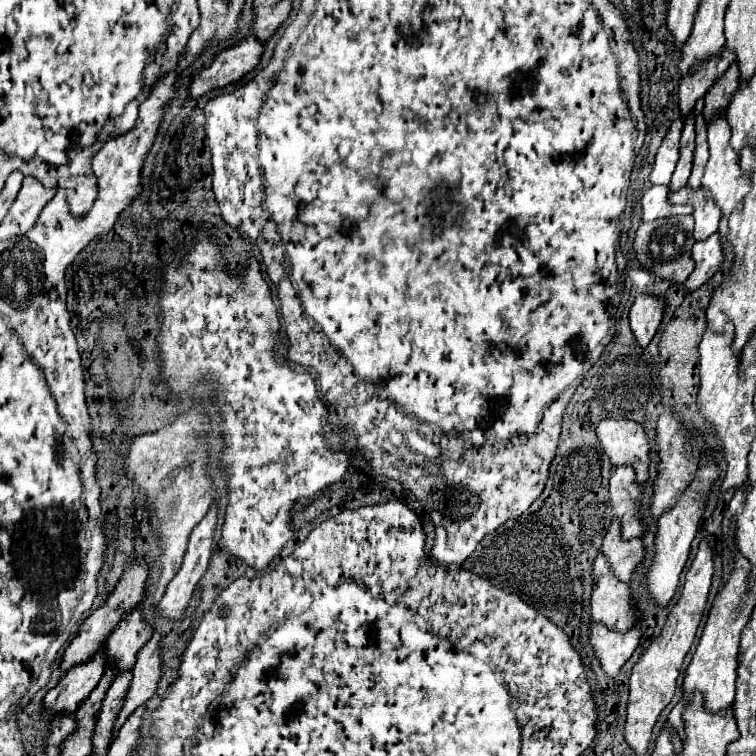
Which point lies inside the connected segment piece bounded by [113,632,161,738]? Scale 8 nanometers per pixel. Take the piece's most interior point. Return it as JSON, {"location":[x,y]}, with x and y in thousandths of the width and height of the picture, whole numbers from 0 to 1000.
{"location":[193,892]}

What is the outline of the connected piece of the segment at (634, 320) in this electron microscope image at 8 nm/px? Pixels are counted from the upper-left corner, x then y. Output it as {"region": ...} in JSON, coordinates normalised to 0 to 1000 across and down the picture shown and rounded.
{"region":[[[845,389],[843,397],[837,399],[832,413],[832,429],[848,460],[853,460],[866,444],[877,421],[877,405],[880,402],[874,394],[864,394],[853,389]]]}

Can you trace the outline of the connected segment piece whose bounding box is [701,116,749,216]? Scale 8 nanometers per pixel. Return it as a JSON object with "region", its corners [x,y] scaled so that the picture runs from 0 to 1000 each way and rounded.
{"region":[[[951,153],[951,156],[946,156],[946,161],[938,164],[938,169],[935,169],[938,212],[935,212],[935,220],[933,220],[930,238],[927,238],[927,249],[940,254],[940,259],[946,262],[946,270],[954,275],[956,286],[964,286],[971,278],[979,278],[983,259],[987,259],[991,254],[991,235],[983,233],[978,220],[975,220],[978,209],[964,190],[964,180],[967,180],[967,172],[964,172],[964,164],[962,164],[959,153]]]}

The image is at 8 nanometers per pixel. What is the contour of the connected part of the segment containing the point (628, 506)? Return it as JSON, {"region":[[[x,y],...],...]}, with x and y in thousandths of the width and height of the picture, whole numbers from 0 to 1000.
{"region":[[[835,616],[808,619],[806,664],[811,672],[811,683],[821,690],[821,712],[824,714],[843,712],[851,704],[851,698],[843,688],[845,653],[848,653],[848,643],[840,640],[840,624]]]}

